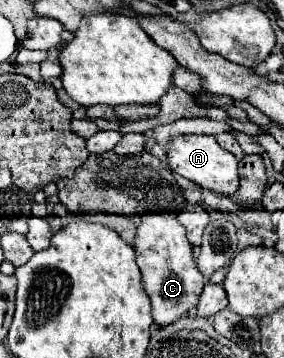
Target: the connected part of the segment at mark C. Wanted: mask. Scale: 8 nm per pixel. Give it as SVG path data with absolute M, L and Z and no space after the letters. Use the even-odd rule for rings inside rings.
M144 214L142 224L136 232L136 258L142 270L144 288L152 302L154 322L158 326L168 326L176 322L180 316L188 314L198 304L198 296L206 284L204 276L196 268L192 256L192 244L186 238L182 224L176 216L170 214Z

